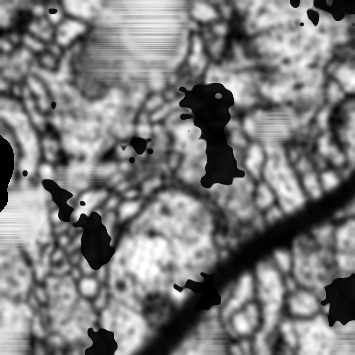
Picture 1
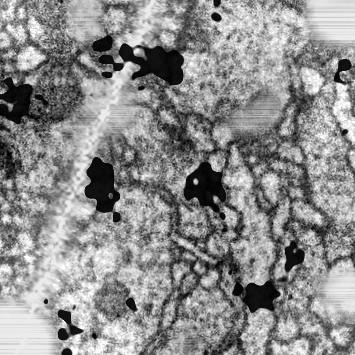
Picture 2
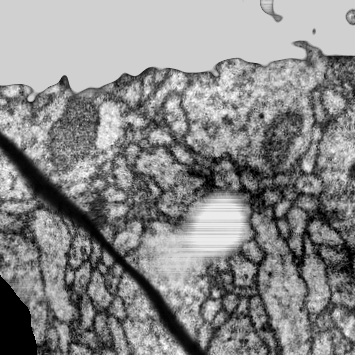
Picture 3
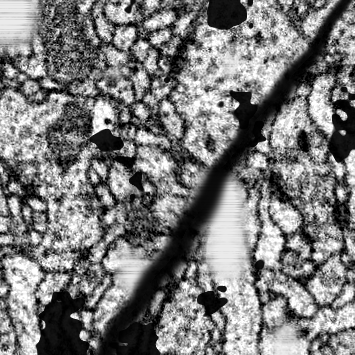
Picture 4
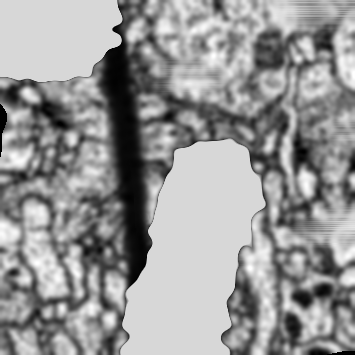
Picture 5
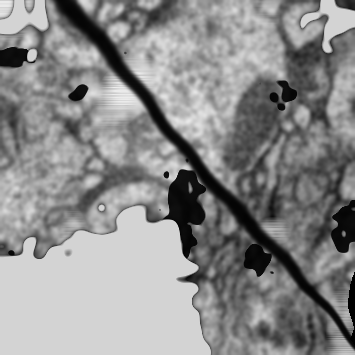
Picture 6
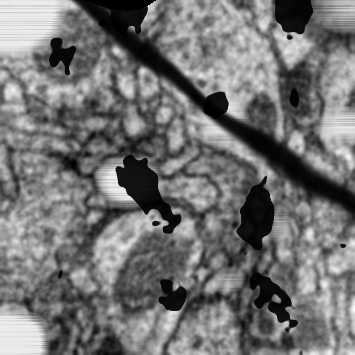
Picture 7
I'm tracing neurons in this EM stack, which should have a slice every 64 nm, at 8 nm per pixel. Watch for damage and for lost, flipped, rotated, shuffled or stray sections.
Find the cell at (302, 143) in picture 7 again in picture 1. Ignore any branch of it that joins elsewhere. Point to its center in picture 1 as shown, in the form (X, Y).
(351, 81)

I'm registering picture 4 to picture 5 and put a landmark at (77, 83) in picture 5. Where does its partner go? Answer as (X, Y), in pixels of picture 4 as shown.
(38, 146)

